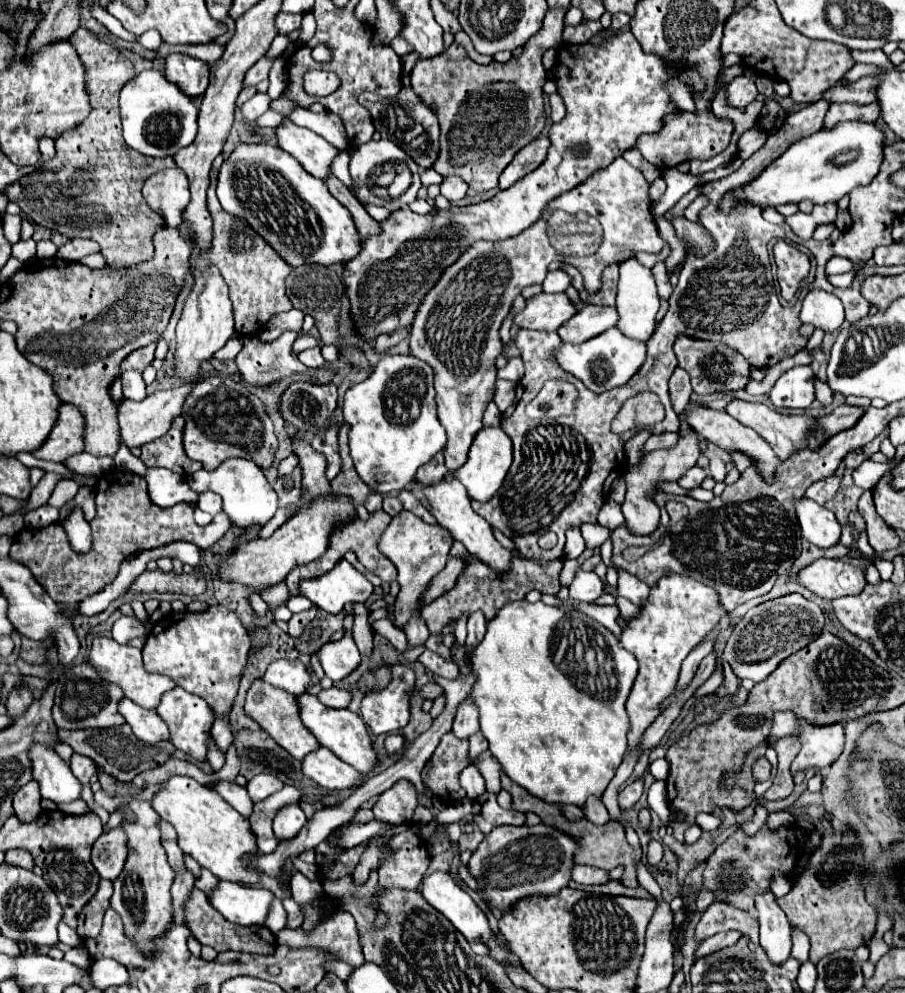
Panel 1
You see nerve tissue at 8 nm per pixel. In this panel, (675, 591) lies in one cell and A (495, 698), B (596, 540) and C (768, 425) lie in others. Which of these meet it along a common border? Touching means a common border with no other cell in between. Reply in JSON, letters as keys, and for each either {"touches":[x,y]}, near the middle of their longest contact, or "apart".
{"A":{"touches":[633,681]},"B":"apart","C":"apart"}

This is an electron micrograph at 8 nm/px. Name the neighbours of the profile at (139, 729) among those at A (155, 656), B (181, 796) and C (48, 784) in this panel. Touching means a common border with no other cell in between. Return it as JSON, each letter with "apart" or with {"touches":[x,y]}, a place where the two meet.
{"A":"apart","B":"apart","C":"apart"}

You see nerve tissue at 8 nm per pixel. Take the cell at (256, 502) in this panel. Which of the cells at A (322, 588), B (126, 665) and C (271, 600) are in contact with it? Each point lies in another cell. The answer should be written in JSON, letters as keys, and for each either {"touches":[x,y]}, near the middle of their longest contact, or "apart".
{"A":"apart","B":"apart","C":"apart"}

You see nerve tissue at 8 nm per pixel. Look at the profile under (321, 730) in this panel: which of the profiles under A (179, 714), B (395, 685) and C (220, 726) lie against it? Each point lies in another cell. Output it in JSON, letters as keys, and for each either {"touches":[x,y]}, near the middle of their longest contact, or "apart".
{"A":"apart","B":{"touches":[365,724]},"C":"apart"}

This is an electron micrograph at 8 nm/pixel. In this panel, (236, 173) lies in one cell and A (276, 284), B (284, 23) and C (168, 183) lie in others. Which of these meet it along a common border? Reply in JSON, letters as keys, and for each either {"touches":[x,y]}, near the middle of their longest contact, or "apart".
{"A":{"touches":[247,223]},"B":"apart","C":"apart"}

